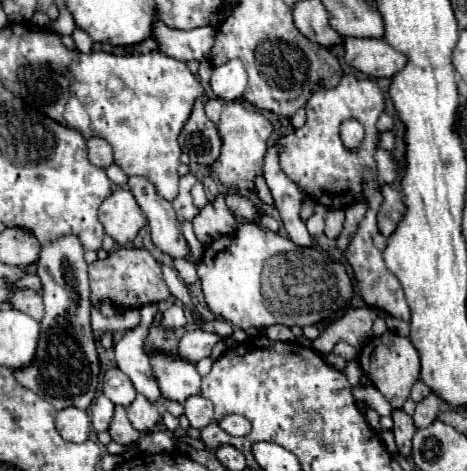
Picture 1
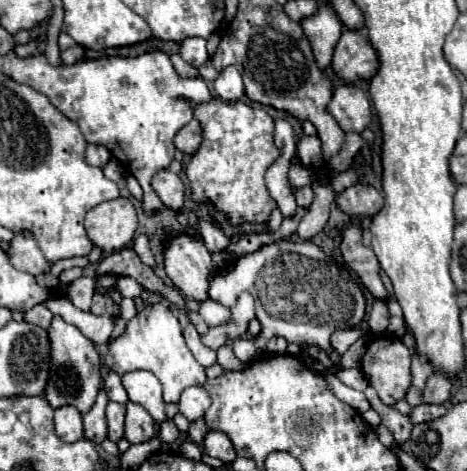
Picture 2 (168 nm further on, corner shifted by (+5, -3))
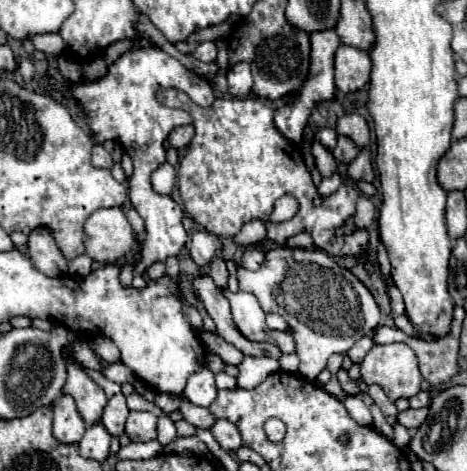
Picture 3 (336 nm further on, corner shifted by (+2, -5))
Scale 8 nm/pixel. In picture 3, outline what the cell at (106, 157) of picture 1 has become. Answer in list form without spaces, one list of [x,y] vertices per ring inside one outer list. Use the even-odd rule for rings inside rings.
[[[94,144],[94,148],[92,148],[92,164],[96,168],[112,168],[114,162],[112,162],[108,150],[102,144]]]

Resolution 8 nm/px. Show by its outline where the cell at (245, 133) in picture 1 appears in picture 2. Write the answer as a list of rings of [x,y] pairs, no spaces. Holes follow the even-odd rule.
[[[213,98],[211,102],[195,104],[193,116],[199,120],[203,128],[203,142],[197,152],[191,156],[189,164],[185,166],[185,176],[189,180],[191,198],[197,204],[211,202],[219,212],[223,212],[233,226],[239,224],[265,224],[275,210],[275,200],[271,198],[265,186],[265,172],[267,168],[281,156],[277,146],[273,144],[273,118],[263,110],[255,108],[247,102],[225,102],[221,98]]]

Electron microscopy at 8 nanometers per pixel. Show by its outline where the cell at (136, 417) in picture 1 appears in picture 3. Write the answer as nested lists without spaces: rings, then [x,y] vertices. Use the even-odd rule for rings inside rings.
[[[130,412],[126,420],[126,434],[132,442],[148,442],[156,438],[156,414]]]

